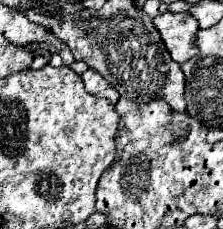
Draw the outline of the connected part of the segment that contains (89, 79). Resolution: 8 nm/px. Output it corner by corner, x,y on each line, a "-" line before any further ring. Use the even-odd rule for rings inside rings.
89,68
87,72
81,74
81,80
83,80
85,90
87,90
89,94
107,98
111,104
117,104
117,100
119,100
119,92
117,92
111,84
107,84
107,80
105,80
99,72
95,72
95,70

